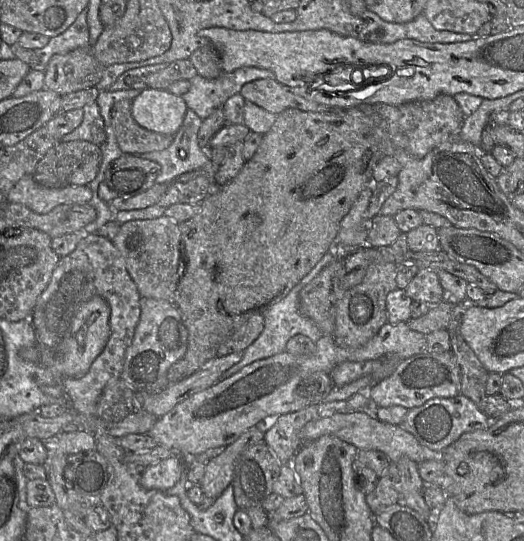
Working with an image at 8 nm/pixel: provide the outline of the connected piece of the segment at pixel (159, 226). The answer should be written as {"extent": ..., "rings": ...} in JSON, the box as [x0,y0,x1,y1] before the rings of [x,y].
{"extent":[112,216,185,303],"rings":[[[167,216],[156,219],[131,220],[120,225],[119,232],[112,240],[112,243],[119,251],[125,267],[135,282],[141,297],[174,303],[178,283],[185,271],[182,236],[179,223]]]}

